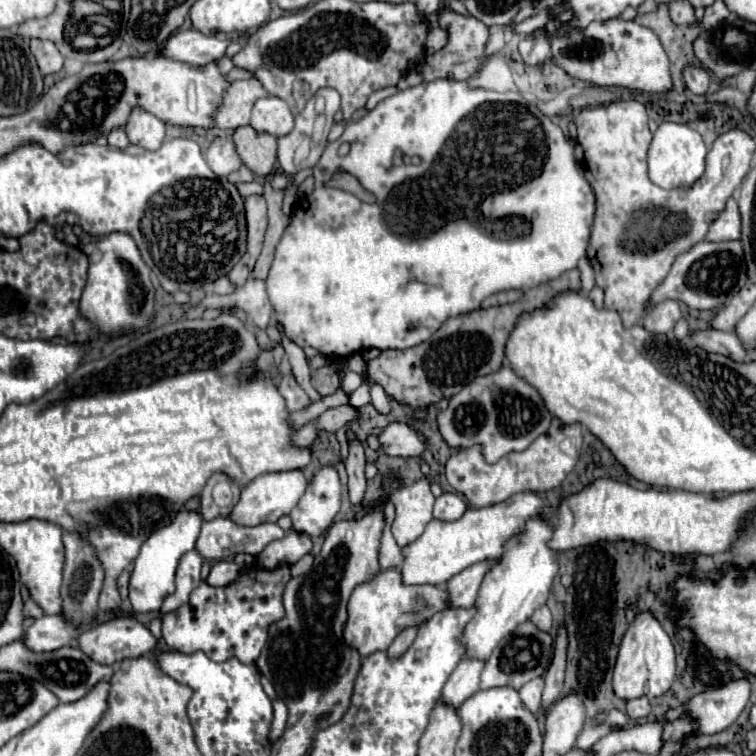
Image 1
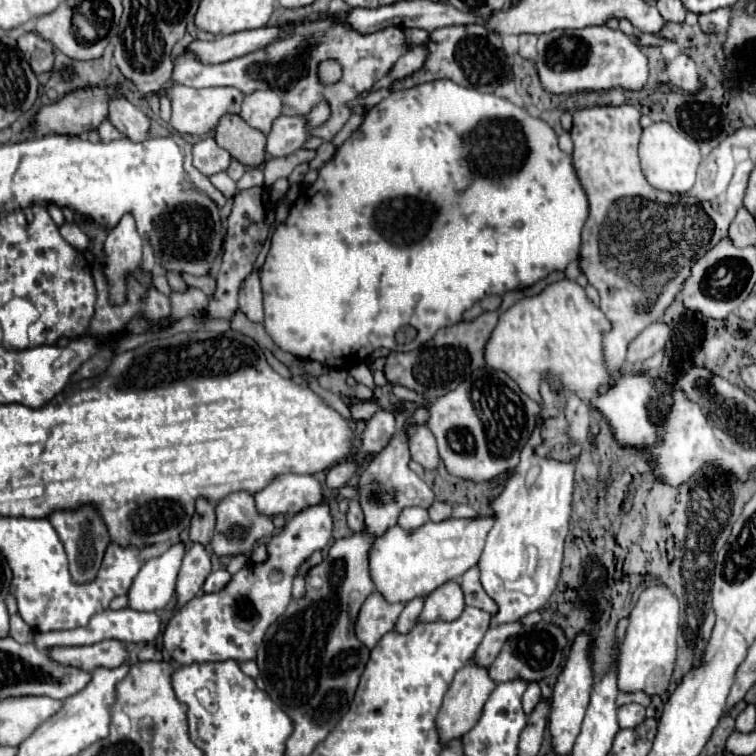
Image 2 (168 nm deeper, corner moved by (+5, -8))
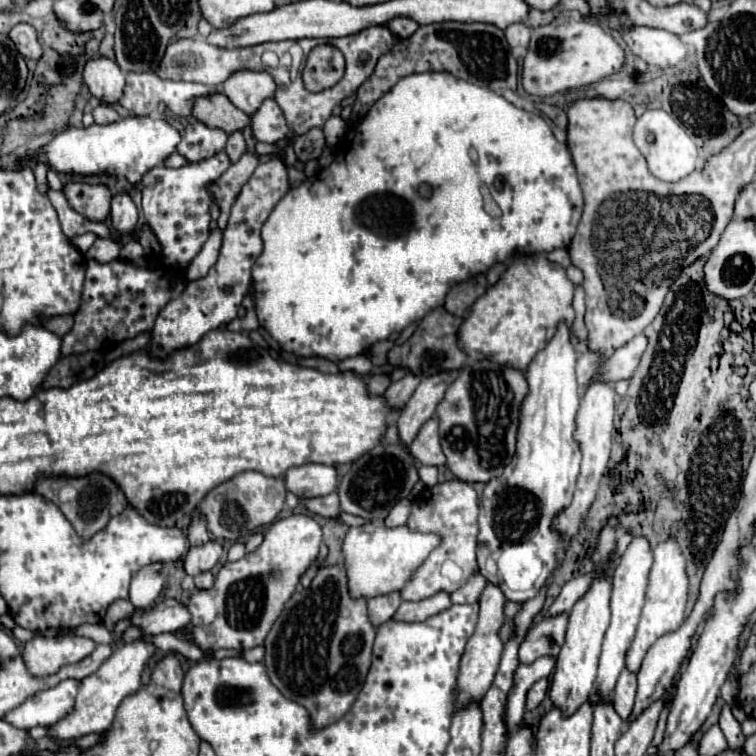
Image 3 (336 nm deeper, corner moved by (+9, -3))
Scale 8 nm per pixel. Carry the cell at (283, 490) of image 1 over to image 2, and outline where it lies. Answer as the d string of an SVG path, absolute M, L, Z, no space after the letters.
M281 475L263 491L255 493L255 505L259 507L259 513L267 517L293 517L301 509L319 503L323 491L323 483L313 475Z

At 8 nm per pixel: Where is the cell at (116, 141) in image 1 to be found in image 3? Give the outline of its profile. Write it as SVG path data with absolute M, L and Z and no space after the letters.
M99 104L93 110L93 116L95 116L97 124L111 124L111 122L117 122L121 118L119 110L113 104Z

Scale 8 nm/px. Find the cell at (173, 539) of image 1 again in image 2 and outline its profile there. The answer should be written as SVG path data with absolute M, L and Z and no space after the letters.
M179 541L159 557L153 557L147 563L143 563L127 593L131 609L147 613L165 609L165 605L173 599L175 579L185 551L187 545Z

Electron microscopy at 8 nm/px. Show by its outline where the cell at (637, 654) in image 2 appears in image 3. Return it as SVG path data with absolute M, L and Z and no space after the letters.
M669 536L667 540L663 540L661 544L657 544L657 548L653 550L655 554L655 562L651 568L651 576L649 576L649 588L647 588L647 598L645 598L645 606L641 612L641 620L639 620L639 628L637 628L637 636L627 652L625 658L625 666L631 672L637 672L647 650L651 648L651 644L667 634L679 628L679 624L685 620L685 604L687 604L687 588L689 588L689 578L687 578L687 566L685 566L685 556L681 552L681 546L677 542L675 536Z

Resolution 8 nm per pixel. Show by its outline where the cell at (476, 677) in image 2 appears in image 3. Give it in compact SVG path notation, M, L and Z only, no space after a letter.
M487 582L487 586L481 592L481 598L479 598L481 612L479 612L477 628L475 628L473 636L469 638L465 654L461 658L461 672L459 672L459 686L457 686L457 708L465 706L471 700L479 702L495 678L495 672L497 672L497 666L501 660L501 650L503 650L503 640L499 638L499 630L503 628L503 622L509 622L509 618L503 612L505 604L507 604L507 598L499 590L499 586Z

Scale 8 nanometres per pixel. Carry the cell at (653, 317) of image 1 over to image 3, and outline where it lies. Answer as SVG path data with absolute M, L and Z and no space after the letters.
M643 334L635 336L633 340L629 340L623 348L615 350L603 362L601 376L597 380L593 378L589 384L593 384L593 382L619 382L619 380L631 378L639 366L639 360L641 360L641 354L645 352L645 348L647 348L647 338Z

